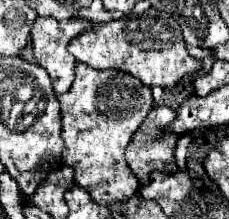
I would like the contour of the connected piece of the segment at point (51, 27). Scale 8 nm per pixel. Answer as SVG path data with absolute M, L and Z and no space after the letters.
M38 17L32 25L32 41L34 41L34 55L38 59L38 65L44 67L48 71L48 75L52 77L52 85L56 93L64 93L68 91L68 87L74 81L74 67L76 67L76 59L68 53L68 43L82 35L84 31L90 31L90 21L82 19L82 17L72 17L66 21L58 21L54 17Z

